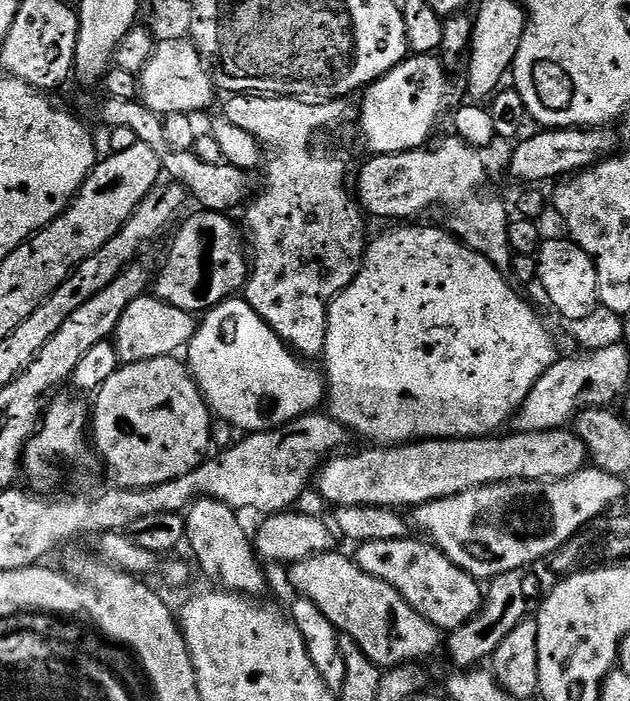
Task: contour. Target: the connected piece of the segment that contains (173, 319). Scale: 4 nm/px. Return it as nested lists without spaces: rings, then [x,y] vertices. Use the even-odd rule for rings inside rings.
[[[155,294],[140,296],[134,302],[130,302],[130,306],[126,306],[126,314],[122,314],[114,333],[114,343],[121,365],[137,364],[183,353],[194,338],[197,323],[197,317],[193,313],[178,310],[178,306],[162,302]]]

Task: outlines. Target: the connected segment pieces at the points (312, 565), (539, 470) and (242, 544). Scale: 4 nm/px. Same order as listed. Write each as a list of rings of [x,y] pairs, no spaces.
[[[340,550],[323,552],[299,560],[297,564],[291,565],[287,572],[293,586],[297,588],[295,591],[301,596],[310,598],[310,602],[314,602],[314,606],[318,606],[318,610],[322,610],[322,614],[326,614],[330,622],[334,622],[337,632],[358,642],[366,658],[370,658],[370,662],[374,662],[382,670],[397,668],[400,664],[424,662],[427,656],[434,655],[439,648],[441,651],[441,629],[434,627],[422,614],[418,614],[418,610],[414,610],[406,603],[402,594],[394,590],[394,586],[366,574],[366,570],[358,567],[351,555],[343,556]]]
[[[555,428],[552,432],[518,432],[495,438],[461,438],[459,440],[418,440],[399,446],[368,446],[349,456],[336,454],[318,473],[320,492],[336,508],[350,506],[382,506],[397,510],[415,509],[418,504],[434,502],[471,488],[487,484],[504,484],[507,480],[564,480],[589,463],[588,447],[575,431]]]
[[[201,498],[194,501],[191,508],[187,509],[186,515],[184,516],[184,535],[186,537],[186,544],[187,544],[187,547],[189,546],[192,547],[192,552],[194,555],[196,555],[196,560],[197,560],[197,561],[195,560],[195,563],[198,565],[198,568],[199,568],[198,563],[200,563],[200,568],[202,571],[204,571],[204,572],[201,572],[203,579],[209,582],[215,582],[217,585],[219,585],[221,589],[223,589],[223,591],[238,592],[238,593],[247,594],[253,598],[256,598],[261,595],[260,591],[262,591],[264,588],[264,572],[262,569],[260,569],[260,567],[262,567],[262,564],[256,555],[256,550],[254,547],[254,540],[253,540],[253,537],[250,535],[249,529],[247,532],[247,530],[244,529],[242,525],[240,525],[240,520],[236,516],[239,516],[237,509],[231,508],[230,506],[226,506],[225,504],[223,504],[222,502],[218,502],[217,500],[206,500],[206,499]]]

